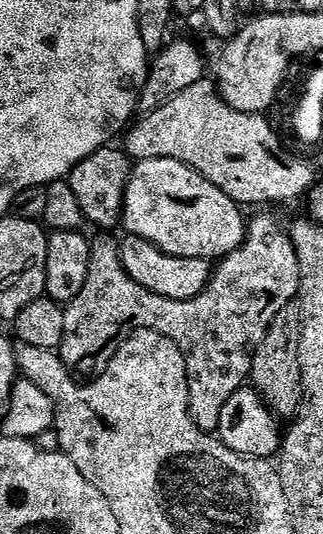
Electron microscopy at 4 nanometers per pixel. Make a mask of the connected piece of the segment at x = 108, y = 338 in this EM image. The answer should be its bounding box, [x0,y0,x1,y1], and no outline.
[57,217,299,431]

